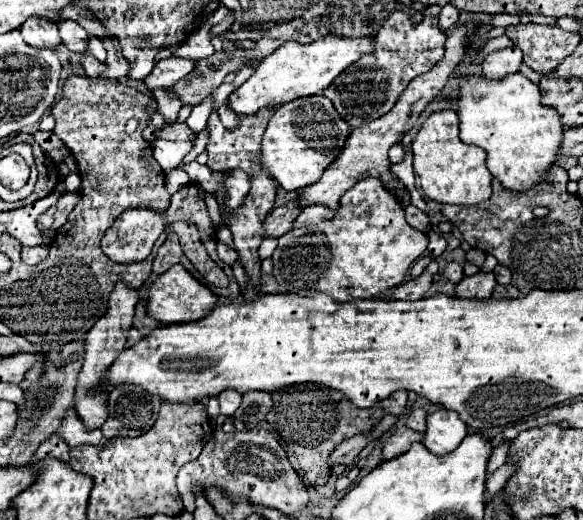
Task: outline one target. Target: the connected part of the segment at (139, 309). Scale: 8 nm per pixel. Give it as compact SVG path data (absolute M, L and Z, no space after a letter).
M138 302L136 306L136 312L134 312L134 328L138 328L142 332L142 336L150 334L154 328L158 328L160 322L152 320L148 314L146 314L146 308L144 308L144 302Z

